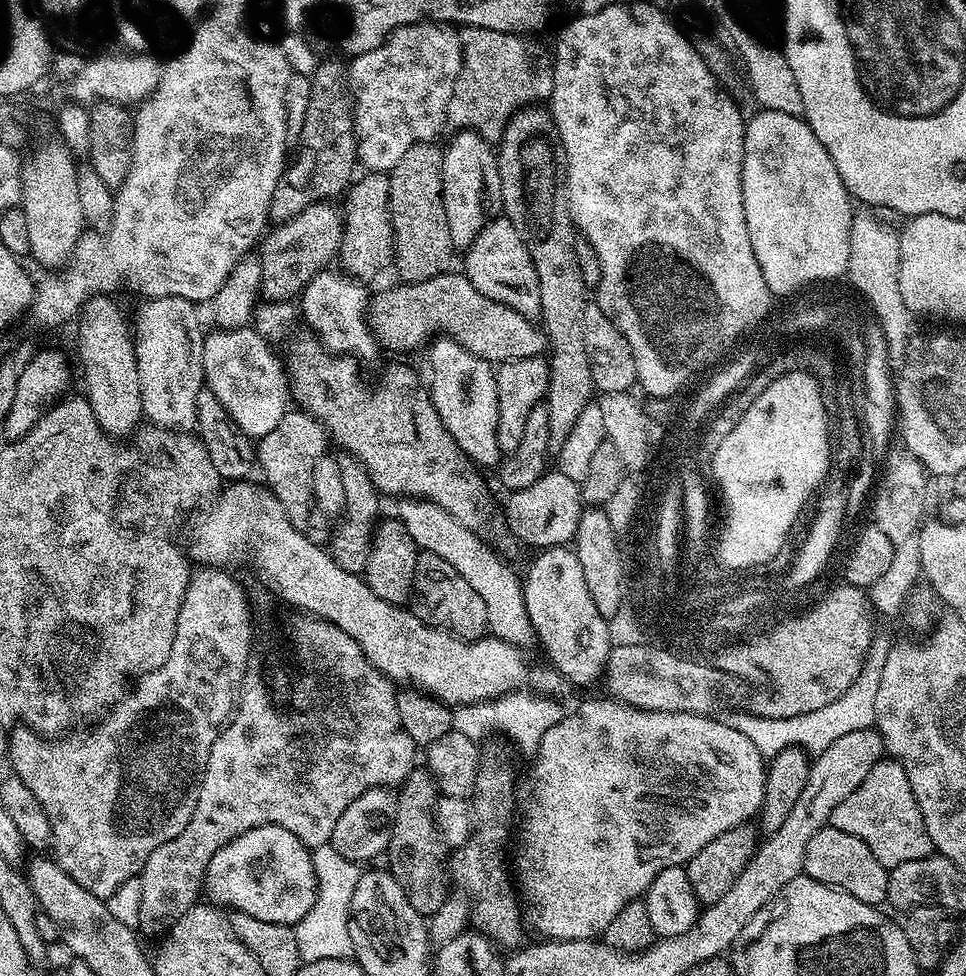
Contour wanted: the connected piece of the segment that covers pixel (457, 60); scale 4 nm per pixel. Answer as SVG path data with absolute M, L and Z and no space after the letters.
M440 22L408 24L405 28L396 29L396 31L384 41L382 46L378 46L378 50L370 50L370 54L351 57L349 64L352 65L347 65L346 79L348 82L348 90L352 94L352 119L356 122L356 155L359 163L363 165L367 171L391 173L392 168L398 166L398 162L402 162L402 154L406 154L406 150L410 150L410 146L426 144L437 139L435 136L438 135L443 128L446 128L450 94L454 94L454 82L458 78L460 65L463 63L464 54L460 51L459 35L457 35L451 27L445 26Z

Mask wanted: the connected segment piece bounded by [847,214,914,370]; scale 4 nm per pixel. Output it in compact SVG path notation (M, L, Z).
M853 215L850 230L850 262L848 273L856 279L857 291L871 306L876 321L881 326L888 347L888 361L893 369L899 370L904 361L904 351L913 335L913 313L902 302L898 290L898 270L900 269L900 237L891 232L880 220L872 216Z

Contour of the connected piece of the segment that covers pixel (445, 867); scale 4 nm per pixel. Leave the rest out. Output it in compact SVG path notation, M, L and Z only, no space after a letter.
M413 767L396 792L396 813L386 853L387 871L402 886L410 906L430 918L450 894L450 852L436 825L438 787L427 767Z

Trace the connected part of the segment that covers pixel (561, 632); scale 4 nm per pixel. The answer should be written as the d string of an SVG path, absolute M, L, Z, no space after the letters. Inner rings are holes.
M561 546L558 548L545 548L537 551L536 556L532 560L532 565L528 568L528 573L523 573L522 583L524 586L524 597L526 598L526 606L528 607L528 613L532 619L532 629L536 632L536 640L538 644L544 647L544 652L549 656L551 667L555 668L560 673L561 677L569 685L572 684L592 684L596 679L605 675L608 666L608 656L611 654L614 647L613 642L609 636L609 621L602 618L602 614L598 614L598 606L594 606L594 598L590 598L590 590L586 590L586 578L582 575L582 562L578 562L575 551L571 547Z

